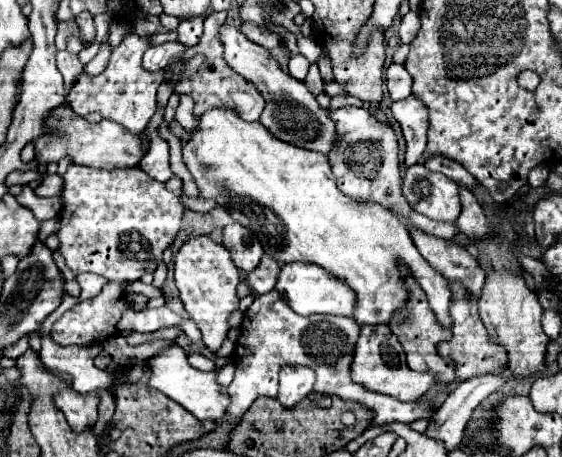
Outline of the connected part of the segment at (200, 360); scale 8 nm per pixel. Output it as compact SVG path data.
M189 353L187 359L192 367L203 372L210 372L215 368L212 360L199 353Z

